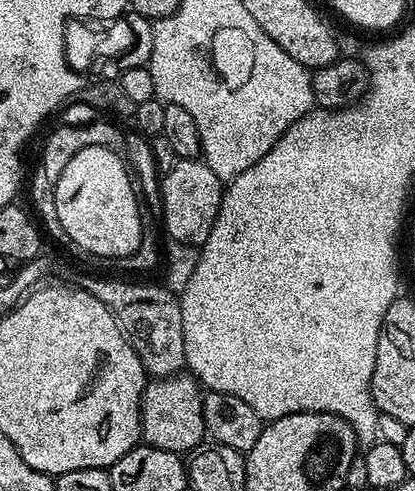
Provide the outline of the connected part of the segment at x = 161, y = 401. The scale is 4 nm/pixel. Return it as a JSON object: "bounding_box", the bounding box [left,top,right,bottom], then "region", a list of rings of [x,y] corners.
{"bounding_box":[140,372,206,456],"region":[[[181,372],[173,374],[171,378],[149,381],[144,387],[144,397],[140,404],[143,441],[147,445],[157,446],[166,452],[174,452],[181,456],[195,451],[206,438],[202,416],[203,403],[202,387],[191,373]]]}

